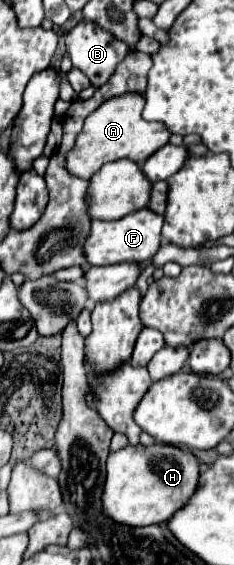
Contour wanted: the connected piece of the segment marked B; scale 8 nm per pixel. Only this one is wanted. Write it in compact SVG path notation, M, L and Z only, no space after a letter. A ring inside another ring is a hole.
M79 22L65 38L67 54L95 88L107 84L115 68L131 52L127 44L111 32L91 22Z

